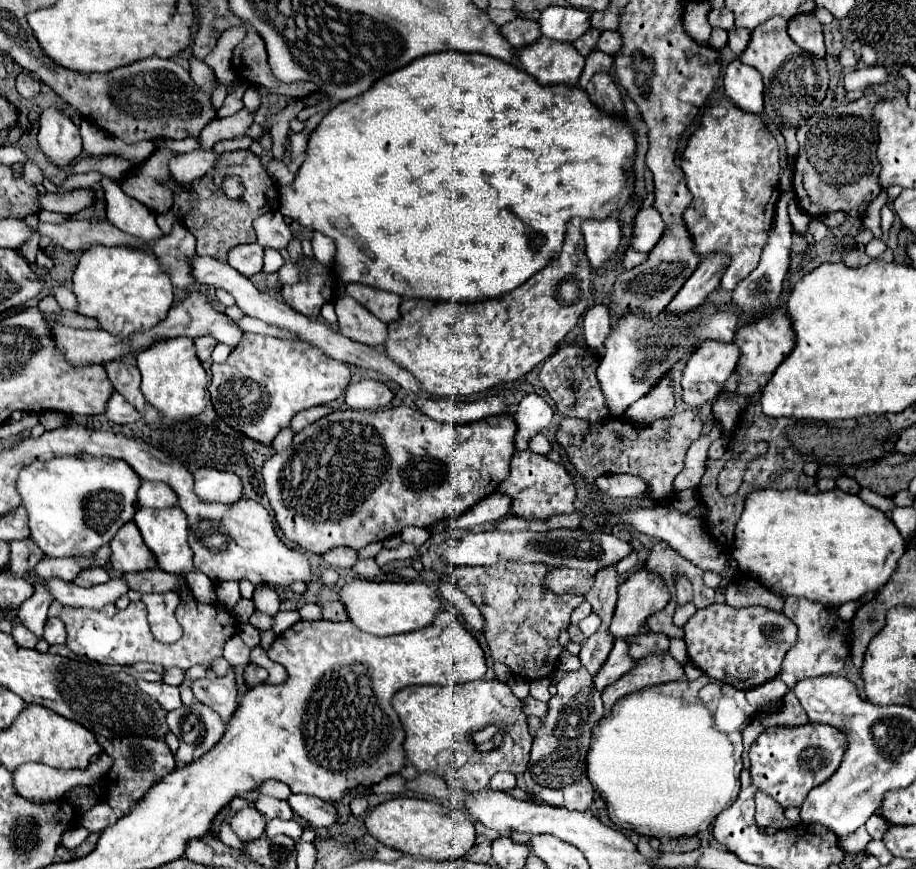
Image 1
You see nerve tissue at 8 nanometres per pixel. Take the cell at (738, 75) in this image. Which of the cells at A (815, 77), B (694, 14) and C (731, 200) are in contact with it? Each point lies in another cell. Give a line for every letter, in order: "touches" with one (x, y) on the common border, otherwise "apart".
A: touches (761, 79)
B: apart
C: touches (744, 110)

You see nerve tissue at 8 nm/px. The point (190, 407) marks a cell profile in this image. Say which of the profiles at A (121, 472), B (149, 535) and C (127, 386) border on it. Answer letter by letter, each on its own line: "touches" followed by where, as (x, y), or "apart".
A: apart
B: apart
C: touches (140, 387)

